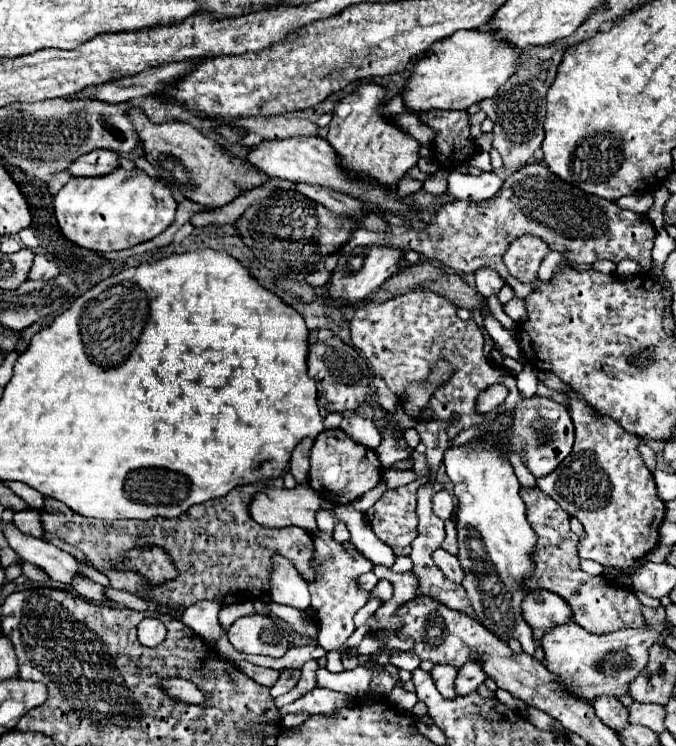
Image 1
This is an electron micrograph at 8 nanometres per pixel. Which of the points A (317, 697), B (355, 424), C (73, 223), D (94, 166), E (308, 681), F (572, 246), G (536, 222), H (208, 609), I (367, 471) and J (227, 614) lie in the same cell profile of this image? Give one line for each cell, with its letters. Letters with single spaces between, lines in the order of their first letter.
A
B
C
D
E
F G
H
I
J

